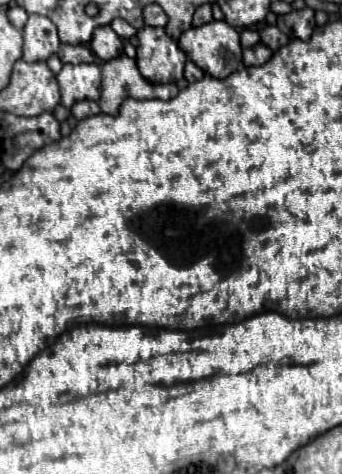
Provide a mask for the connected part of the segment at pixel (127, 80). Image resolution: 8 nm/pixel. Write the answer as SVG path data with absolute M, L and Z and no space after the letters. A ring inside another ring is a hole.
M125 53L103 65L103 91L99 107L107 115L115 115L123 99L173 99L179 93L175 83L151 83L139 69L137 61Z

